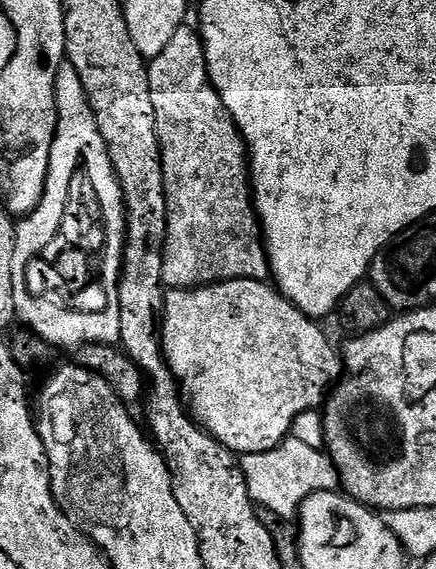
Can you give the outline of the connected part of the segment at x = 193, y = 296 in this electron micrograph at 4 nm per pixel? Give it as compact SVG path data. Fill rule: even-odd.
M223 280L220 284L208 284L206 288L176 288L166 293L163 302L163 356L179 381L181 395L195 423L240 457L261 454L273 450L292 435L291 427L302 412L322 409L333 385L340 379L340 353L331 345L330 338L319 329L319 324L318 319L306 316L282 292L261 280Z

